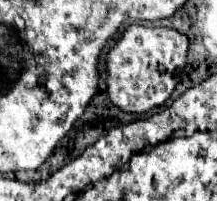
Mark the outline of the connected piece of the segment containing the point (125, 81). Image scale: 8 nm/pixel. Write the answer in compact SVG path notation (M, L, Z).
M129 26L107 54L107 94L115 106L125 112L147 112L161 106L175 90L177 74L187 64L189 38L171 28Z

